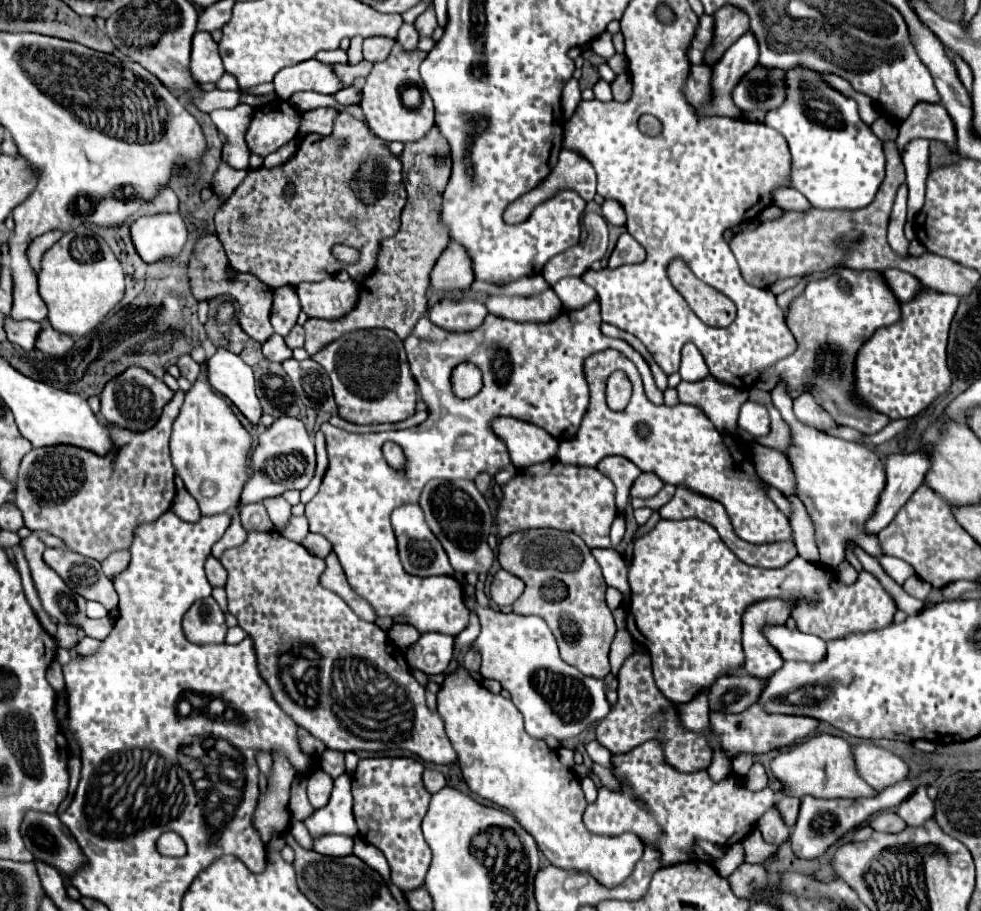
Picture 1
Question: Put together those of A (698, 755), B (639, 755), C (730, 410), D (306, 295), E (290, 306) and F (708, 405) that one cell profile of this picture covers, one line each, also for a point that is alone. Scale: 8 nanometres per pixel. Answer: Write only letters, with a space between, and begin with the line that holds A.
A
B
C F
D
E

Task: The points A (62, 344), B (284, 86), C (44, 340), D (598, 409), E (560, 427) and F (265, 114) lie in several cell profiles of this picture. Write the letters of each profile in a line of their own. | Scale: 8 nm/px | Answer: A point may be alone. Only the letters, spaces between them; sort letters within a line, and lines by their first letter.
A C
B
D
E
F

